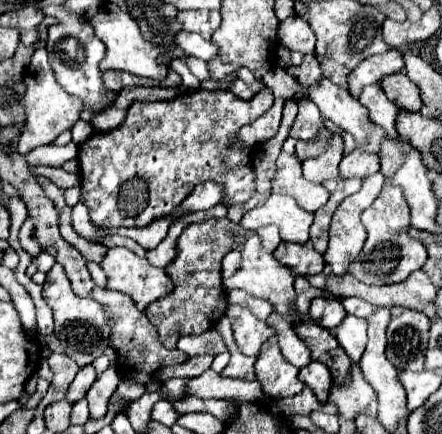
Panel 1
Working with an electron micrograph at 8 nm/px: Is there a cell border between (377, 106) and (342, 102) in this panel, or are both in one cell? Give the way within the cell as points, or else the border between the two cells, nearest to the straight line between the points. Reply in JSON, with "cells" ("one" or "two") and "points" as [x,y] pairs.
{"cells":"two","points":[[358,99],[361,105],[365,107],[366,112],[368,112],[369,119],[385,131],[386,138]]}

